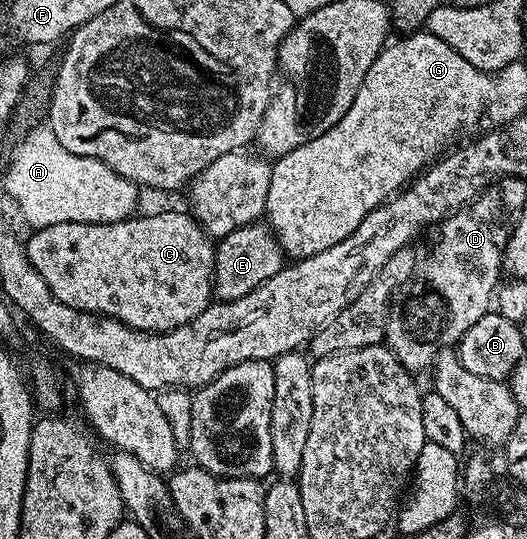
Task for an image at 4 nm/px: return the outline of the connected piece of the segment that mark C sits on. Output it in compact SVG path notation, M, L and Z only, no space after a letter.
M161 210L142 218L130 216L123 222L64 222L32 231L27 238L29 263L63 304L92 314L118 318L136 330L162 334L195 320L211 304L215 242L192 213Z

